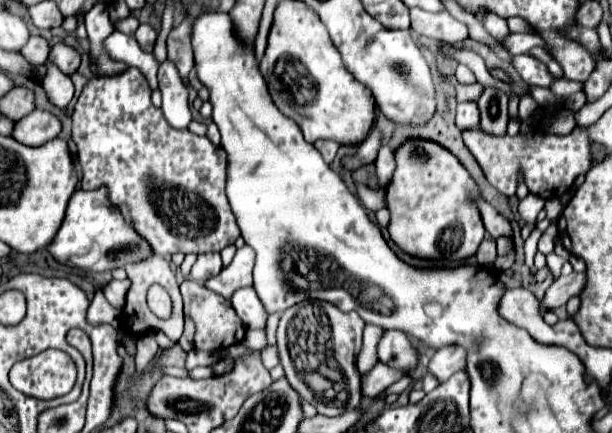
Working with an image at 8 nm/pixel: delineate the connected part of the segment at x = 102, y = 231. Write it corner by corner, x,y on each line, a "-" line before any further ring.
77,189
73,193
65,221
61,229
57,231
57,237
53,239
53,245
49,245
49,253
59,261
73,265
73,261
83,261
87,255
95,255
95,261
87,267
89,271
113,271
119,267
125,267
129,263
137,263
143,259
149,259
153,255
151,245
125,221
121,211
111,205
107,189
95,189
95,191
83,191

